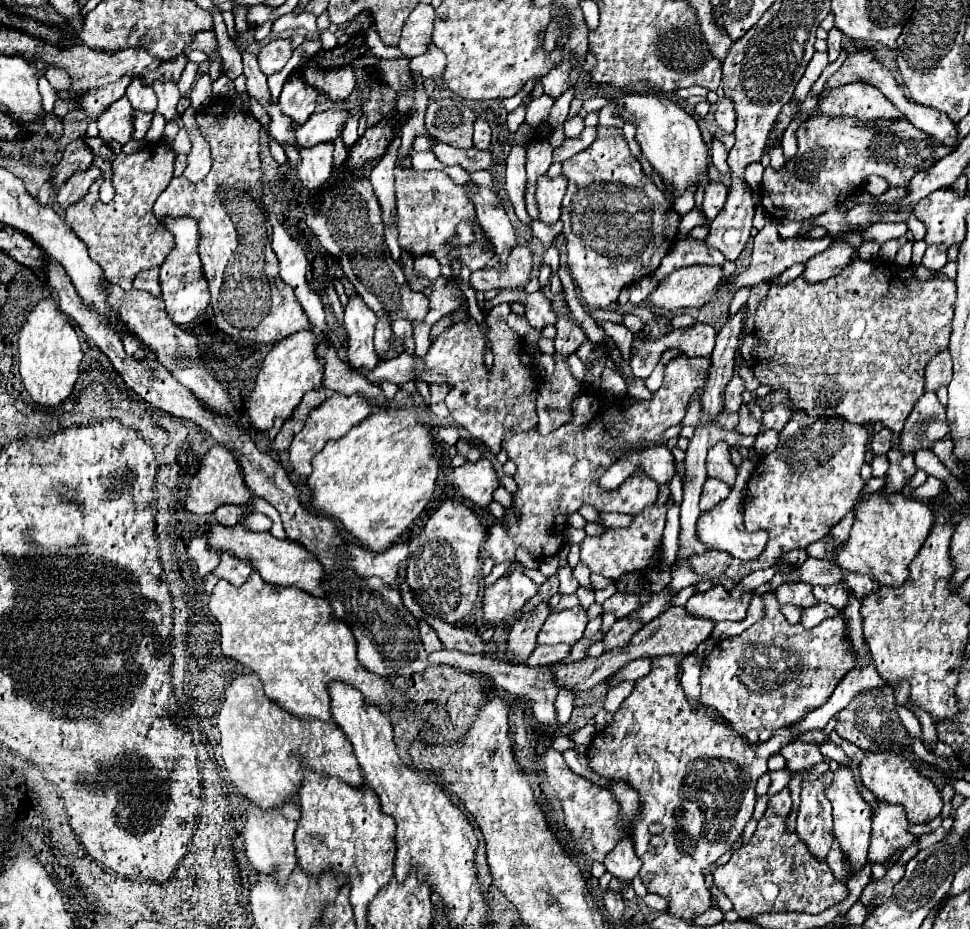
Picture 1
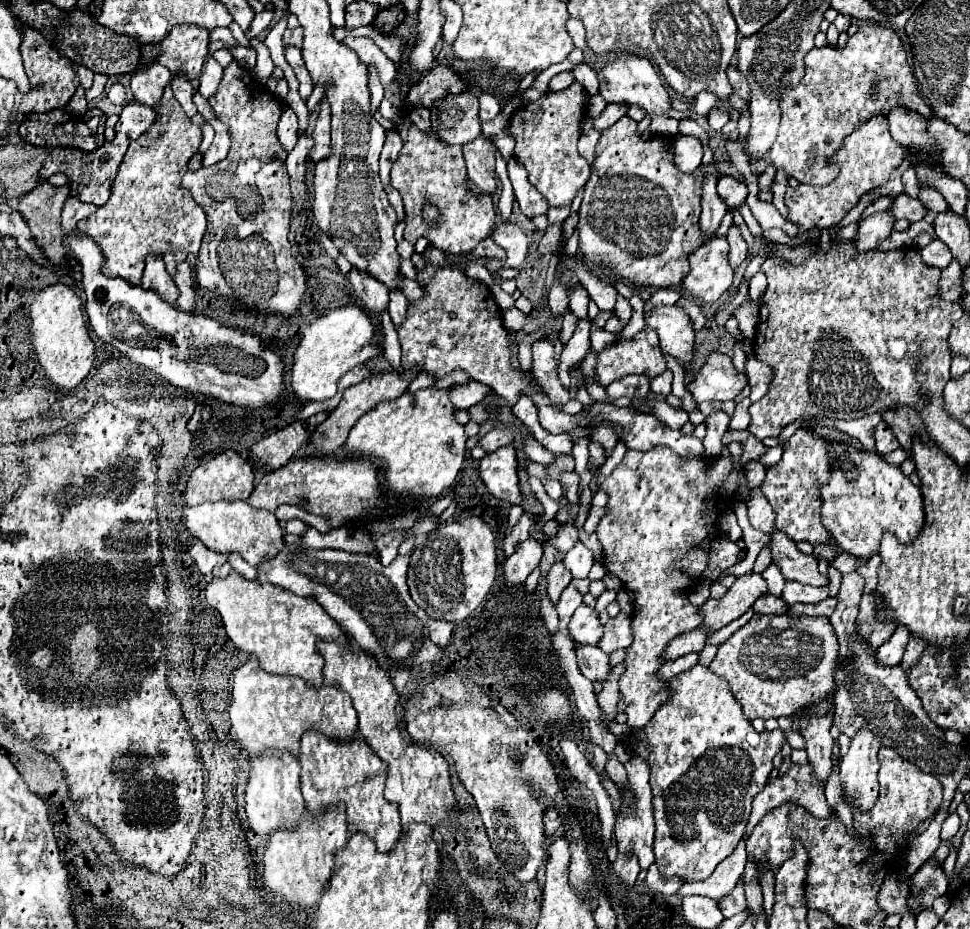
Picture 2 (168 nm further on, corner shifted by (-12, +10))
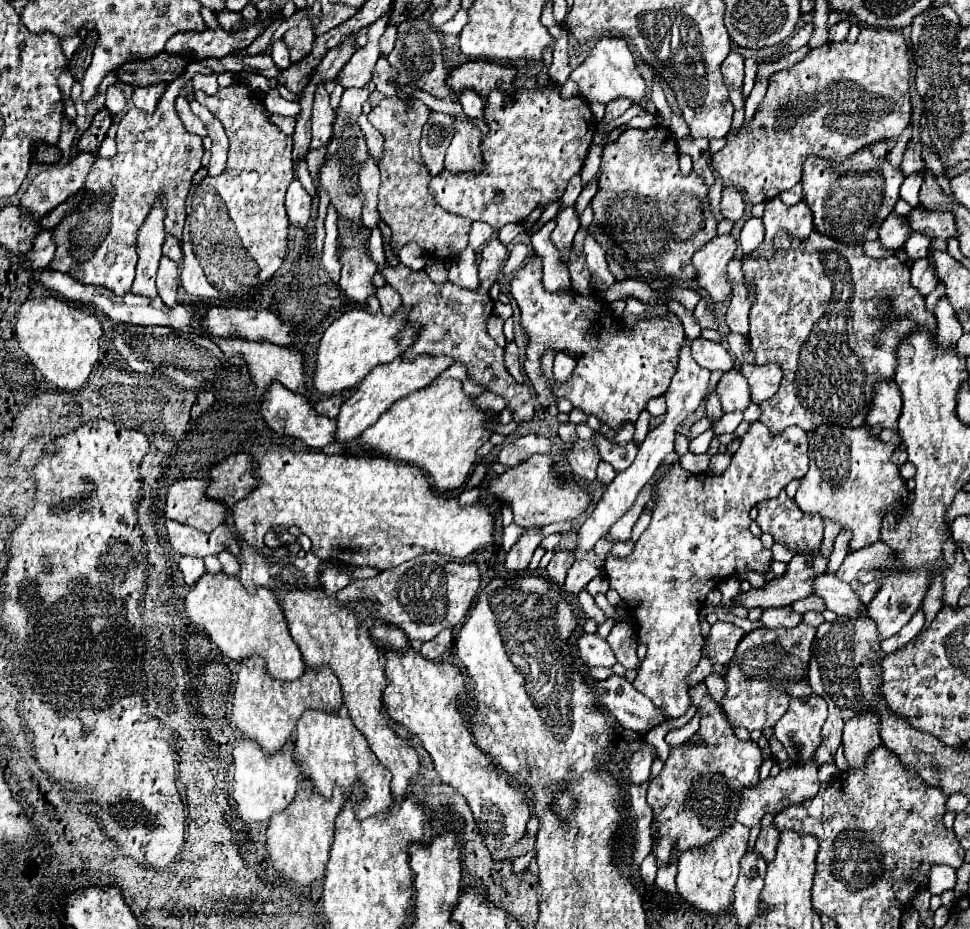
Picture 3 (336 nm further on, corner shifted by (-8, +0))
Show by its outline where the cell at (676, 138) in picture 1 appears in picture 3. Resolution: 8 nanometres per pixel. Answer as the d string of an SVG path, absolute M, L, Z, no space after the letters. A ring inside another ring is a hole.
M601 38L589 52L589 58L571 72L571 80L579 84L581 96L585 96L589 102L597 100L607 104L617 98L629 98L631 102L639 104L647 96L647 82L641 78L629 46L621 38Z

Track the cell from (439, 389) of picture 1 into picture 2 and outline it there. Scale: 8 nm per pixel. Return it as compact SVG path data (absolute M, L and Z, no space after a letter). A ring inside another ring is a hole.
M471 380L467 386L455 384L449 396L451 396L453 404L455 404L459 410L469 410L469 408L473 408L475 404L483 402L485 396L489 396L489 392L491 392L491 388L487 388L485 384L479 384L479 382L475 382L475 380Z

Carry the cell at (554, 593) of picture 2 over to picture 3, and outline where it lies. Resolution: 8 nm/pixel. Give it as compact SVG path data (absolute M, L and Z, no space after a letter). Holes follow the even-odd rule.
M557 552L555 556L553 556L553 560L549 562L549 566L547 566L547 576L549 576L549 580L553 582L553 584L557 584L557 586L563 586L563 582L565 582L565 576L567 576L567 570L573 566L573 554L571 552Z

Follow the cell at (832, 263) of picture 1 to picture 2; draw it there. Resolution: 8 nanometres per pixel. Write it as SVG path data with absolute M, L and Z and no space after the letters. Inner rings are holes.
M879 212L873 214L865 220L861 220L859 224L859 238L855 240L857 250L859 252L867 252L867 250L875 250L891 232L893 232L893 216L889 216L889 212Z

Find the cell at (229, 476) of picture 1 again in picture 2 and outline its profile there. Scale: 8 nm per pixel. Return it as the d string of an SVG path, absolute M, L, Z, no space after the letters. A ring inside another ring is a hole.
M225 450L221 454L217 454L215 458L203 462L201 466L197 466L191 474L191 478L187 480L187 490L185 490L185 504L187 506L197 506L201 502L219 502L219 500L247 500L253 492L253 480L255 480L255 472L251 468L249 462L245 462L237 452L233 450Z

